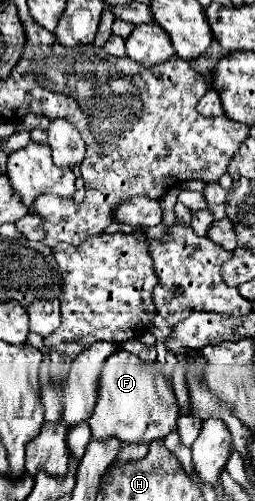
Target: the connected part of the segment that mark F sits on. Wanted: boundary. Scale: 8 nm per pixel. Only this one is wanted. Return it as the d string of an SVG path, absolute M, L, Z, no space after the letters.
M119 350L111 354L103 366L99 378L99 396L91 418L85 422L91 428L93 438L115 436L121 442L133 444L135 440L161 440L177 428L179 408L173 390L165 382L163 374L155 368L143 364L137 356Z

